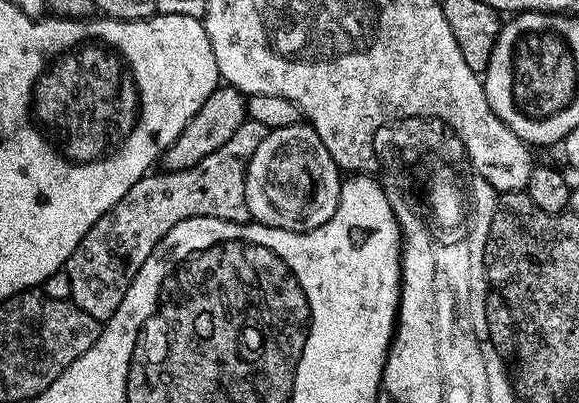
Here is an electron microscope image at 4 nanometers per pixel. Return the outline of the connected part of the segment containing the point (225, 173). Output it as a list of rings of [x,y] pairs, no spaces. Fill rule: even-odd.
[[[245,120],[242,128],[238,128],[238,132],[234,132],[234,136],[230,136],[230,140],[226,140],[226,144],[218,148],[218,152],[210,152],[210,156],[194,164],[194,168],[159,172],[160,174],[149,172],[142,180],[138,180],[138,184],[134,184],[134,188],[130,188],[130,192],[126,192],[126,196],[122,196],[122,200],[118,200],[118,204],[114,204],[110,212],[100,217],[94,228],[86,232],[86,236],[82,236],[82,244],[74,248],[66,269],[70,276],[71,301],[75,306],[101,320],[114,316],[118,304],[122,304],[122,296],[126,296],[130,288],[132,279],[142,268],[142,264],[146,264],[146,256],[150,256],[150,252],[162,240],[162,236],[166,236],[166,232],[170,232],[174,224],[182,224],[182,220],[190,220],[194,216],[210,216],[231,222],[249,221],[248,206],[244,202],[246,172],[254,152],[258,152],[258,144],[266,140],[268,132],[267,126]]]

